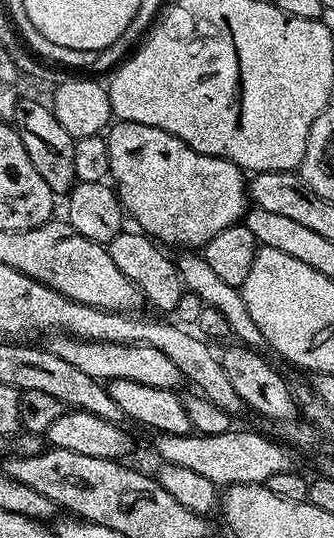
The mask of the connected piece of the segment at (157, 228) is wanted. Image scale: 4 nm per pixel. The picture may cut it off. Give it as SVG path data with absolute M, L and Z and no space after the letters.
M115 121L105 135L110 161L110 178L123 211L134 217L133 225L159 243L178 248L204 248L216 232L237 226L248 210L248 178L236 164L196 152L176 136L148 124Z

